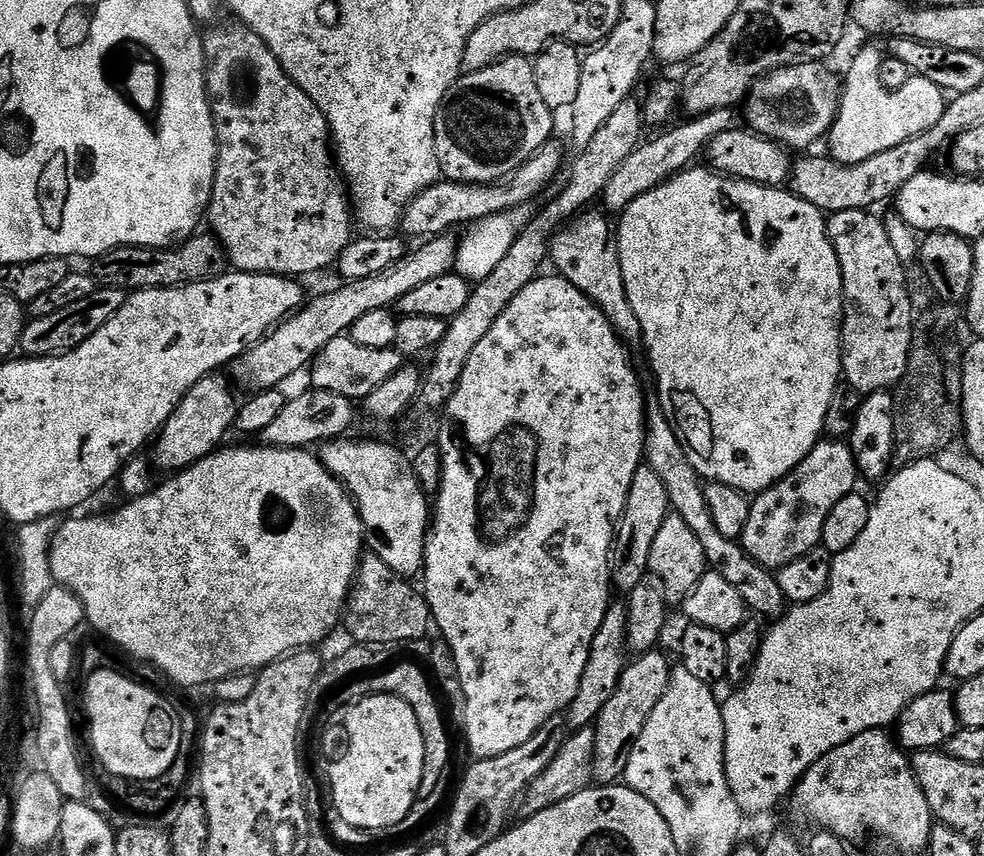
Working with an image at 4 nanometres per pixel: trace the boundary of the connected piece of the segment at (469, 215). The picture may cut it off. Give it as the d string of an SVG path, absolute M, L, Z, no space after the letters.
M553 138L544 147L539 148L514 173L514 179L511 182L499 184L438 182L426 190L422 190L422 194L418 194L404 207L402 229L404 228L405 233L403 232L403 235L405 237L435 238L451 233L456 230L452 228L458 227L459 224L471 226L477 224L482 218L490 218L499 212L507 212L514 208L531 205L533 203L531 200L559 174L560 167L564 164L564 148L558 140Z

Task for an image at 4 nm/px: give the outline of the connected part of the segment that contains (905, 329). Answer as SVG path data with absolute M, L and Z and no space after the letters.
M862 209L833 212L827 217L828 240L838 254L844 283L844 323L842 325L842 376L847 387L857 394L871 394L895 389L906 374L908 355L912 345L914 311L908 293L906 266L890 246L883 219Z

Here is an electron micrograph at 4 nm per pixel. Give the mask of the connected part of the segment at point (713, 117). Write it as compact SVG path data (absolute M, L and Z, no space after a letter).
M730 108L704 112L701 116L688 118L685 124L680 124L677 128L669 127L667 130L653 135L656 136L653 140L645 139L640 147L634 150L634 154L630 154L630 158L626 158L626 162L622 162L622 166L618 166L618 170L614 170L614 178L610 178L610 182L606 182L602 204L609 208L607 211L613 212L612 214L626 211L630 202L634 202L634 198L654 190L659 184L666 183L673 176L680 175L689 166L695 165L699 161L696 159L699 156L701 159L702 153L710 142L714 142L720 134L726 134L734 127L732 115L734 112Z

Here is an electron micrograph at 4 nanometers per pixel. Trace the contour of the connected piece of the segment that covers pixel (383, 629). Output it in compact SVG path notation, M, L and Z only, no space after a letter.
M371 554L365 555L360 561L356 573L356 582L352 585L352 594L348 597L348 606L342 617L343 627L348 627L348 632L353 636L355 643L360 646L373 646L372 644L408 644L411 640L420 640L427 634L428 628L433 627L432 612L428 609L428 602L424 593L416 588L411 579L394 574L382 558Z

